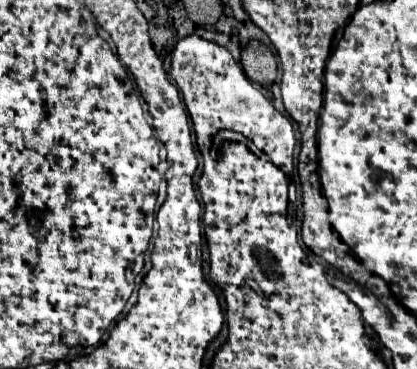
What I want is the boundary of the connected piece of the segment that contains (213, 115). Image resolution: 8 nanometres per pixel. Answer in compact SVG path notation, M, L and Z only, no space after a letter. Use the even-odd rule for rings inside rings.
M197 34L177 40L171 50L171 78L183 94L183 102L193 120L197 134L197 146L203 154L209 152L211 136L221 128L231 128L247 136L273 160L293 160L295 134L289 118L273 108L271 100L249 82L241 66L229 54L227 48L209 42Z

